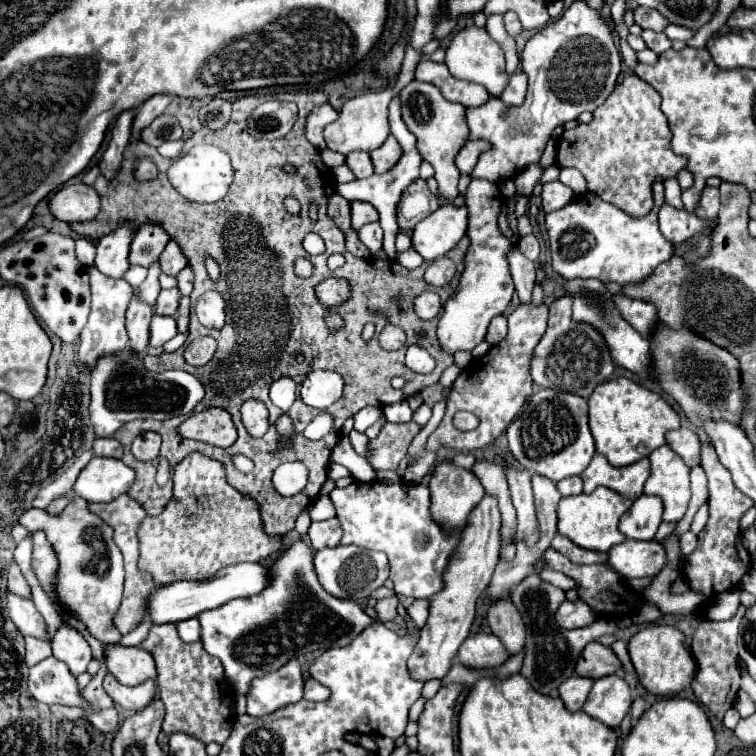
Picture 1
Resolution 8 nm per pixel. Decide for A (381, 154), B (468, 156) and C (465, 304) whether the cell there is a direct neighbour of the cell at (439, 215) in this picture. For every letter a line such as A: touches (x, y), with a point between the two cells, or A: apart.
A: apart
B: apart
C: touches (467, 218)

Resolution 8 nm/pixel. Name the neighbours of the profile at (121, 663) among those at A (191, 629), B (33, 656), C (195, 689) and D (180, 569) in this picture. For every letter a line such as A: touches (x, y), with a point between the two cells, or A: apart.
A: apart
B: apart
C: touches (152, 657)
D: apart

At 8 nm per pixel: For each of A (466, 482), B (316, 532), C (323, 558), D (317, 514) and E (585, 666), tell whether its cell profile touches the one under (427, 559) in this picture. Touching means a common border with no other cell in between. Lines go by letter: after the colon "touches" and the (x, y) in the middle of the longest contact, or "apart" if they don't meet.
A: touches (433, 515)
B: touches (341, 528)
C: touches (371, 549)
D: touches (332, 505)
E: apart

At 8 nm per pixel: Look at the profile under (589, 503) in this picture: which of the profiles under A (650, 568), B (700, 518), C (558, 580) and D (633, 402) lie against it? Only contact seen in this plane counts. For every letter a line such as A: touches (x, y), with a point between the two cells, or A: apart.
A: touches (616, 544)
B: apart
C: apart
D: apart

